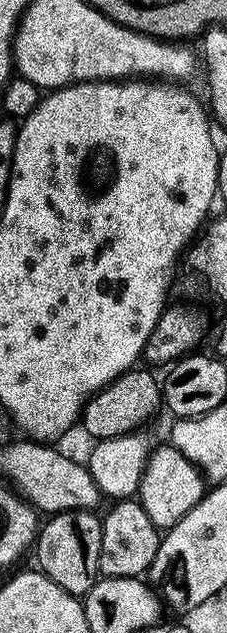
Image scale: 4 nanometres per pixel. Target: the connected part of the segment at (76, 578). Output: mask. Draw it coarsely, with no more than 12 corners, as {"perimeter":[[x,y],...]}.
{"perimeter":[[89,510],[47,517],[37,569],[84,596],[99,580],[102,519]]}

